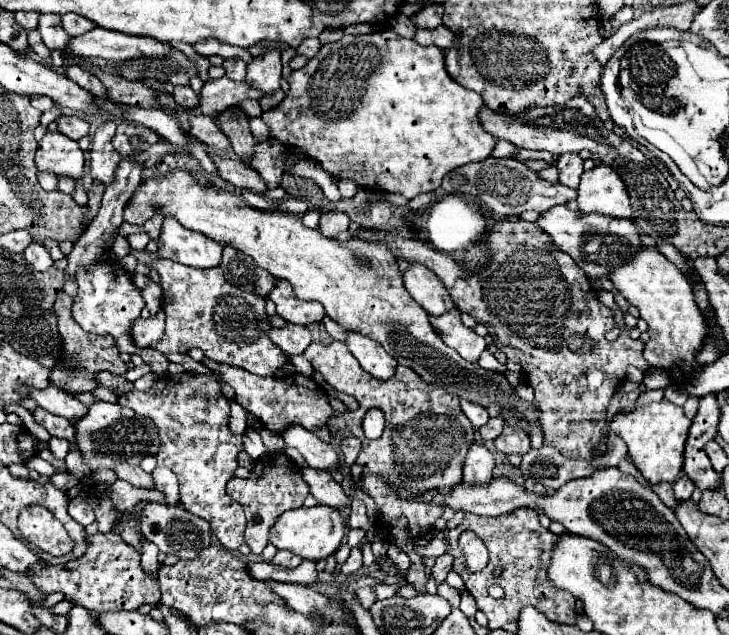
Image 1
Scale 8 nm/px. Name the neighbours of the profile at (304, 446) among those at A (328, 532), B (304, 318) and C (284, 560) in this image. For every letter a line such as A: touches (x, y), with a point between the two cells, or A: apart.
A: apart
B: apart
C: apart

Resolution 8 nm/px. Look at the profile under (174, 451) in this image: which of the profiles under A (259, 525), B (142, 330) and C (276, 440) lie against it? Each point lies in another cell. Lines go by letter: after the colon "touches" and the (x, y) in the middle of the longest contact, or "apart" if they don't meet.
A: touches (239, 504)
B: apart
C: apart

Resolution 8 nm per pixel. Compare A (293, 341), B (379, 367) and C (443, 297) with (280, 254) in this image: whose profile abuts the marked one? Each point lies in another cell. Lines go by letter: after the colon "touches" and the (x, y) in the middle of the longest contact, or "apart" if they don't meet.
A: apart
B: touches (376, 341)
C: touches (411, 295)

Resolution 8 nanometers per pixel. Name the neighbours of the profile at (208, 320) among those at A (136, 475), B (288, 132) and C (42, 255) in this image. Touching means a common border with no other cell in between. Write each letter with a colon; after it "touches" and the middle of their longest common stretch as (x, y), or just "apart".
A: apart
B: apart
C: apart

